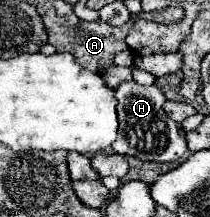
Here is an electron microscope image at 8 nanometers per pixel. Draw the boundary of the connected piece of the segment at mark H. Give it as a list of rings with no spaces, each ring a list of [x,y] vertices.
[[[134,81],[122,83],[116,89],[116,99],[118,99],[118,137],[112,145],[114,153],[118,155],[132,155],[142,161],[178,161],[186,153],[186,139],[184,139],[184,129],[176,121],[170,121],[170,117],[164,113],[162,105],[166,101],[162,87],[158,85],[148,85],[142,87]]]

